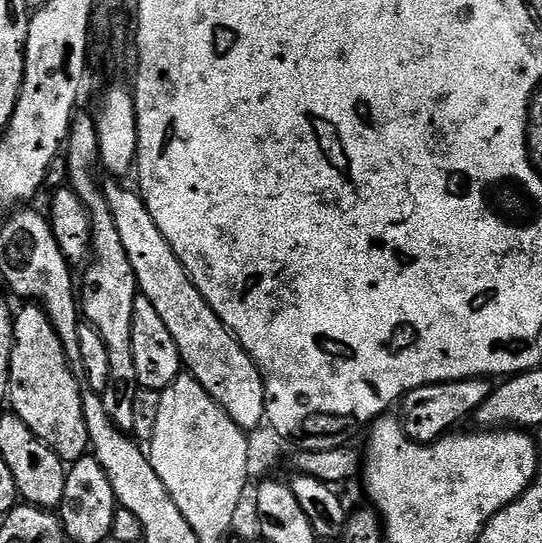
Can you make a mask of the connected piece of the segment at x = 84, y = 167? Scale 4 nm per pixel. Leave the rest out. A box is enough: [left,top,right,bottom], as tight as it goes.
[64,113,140,433]

